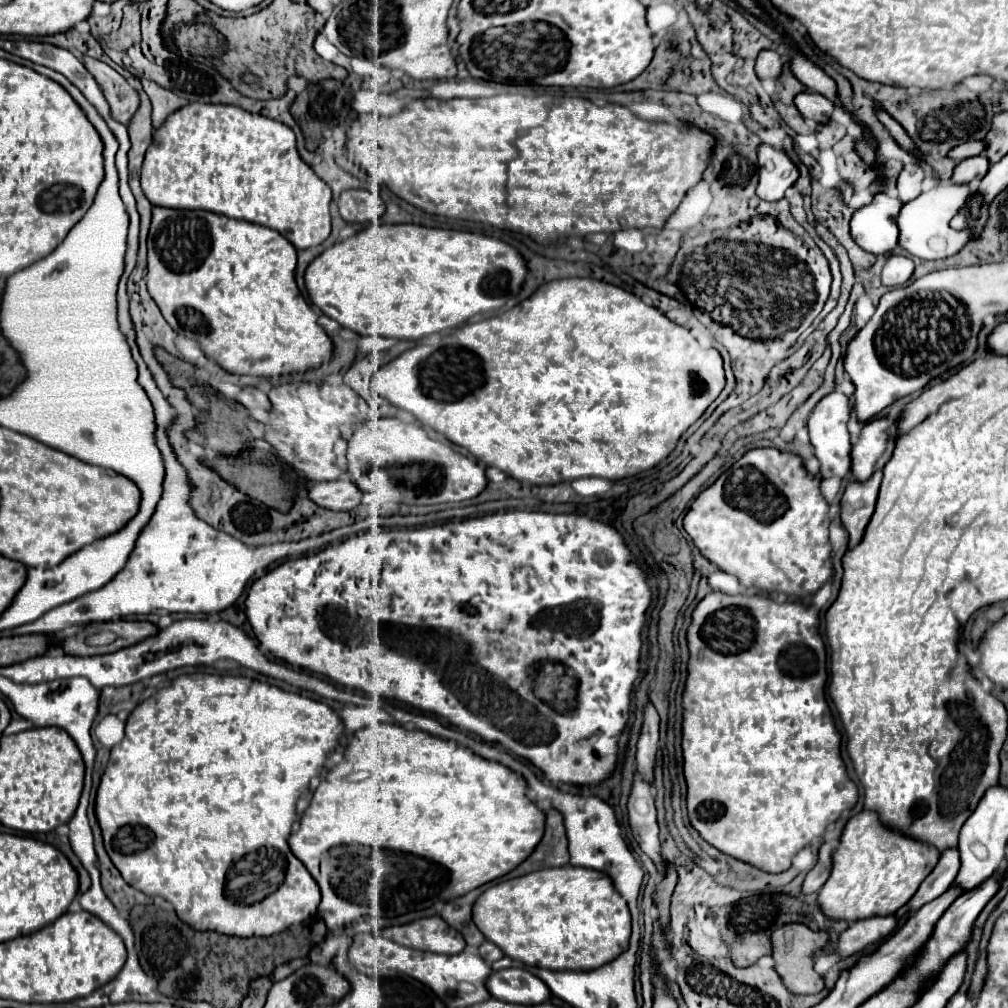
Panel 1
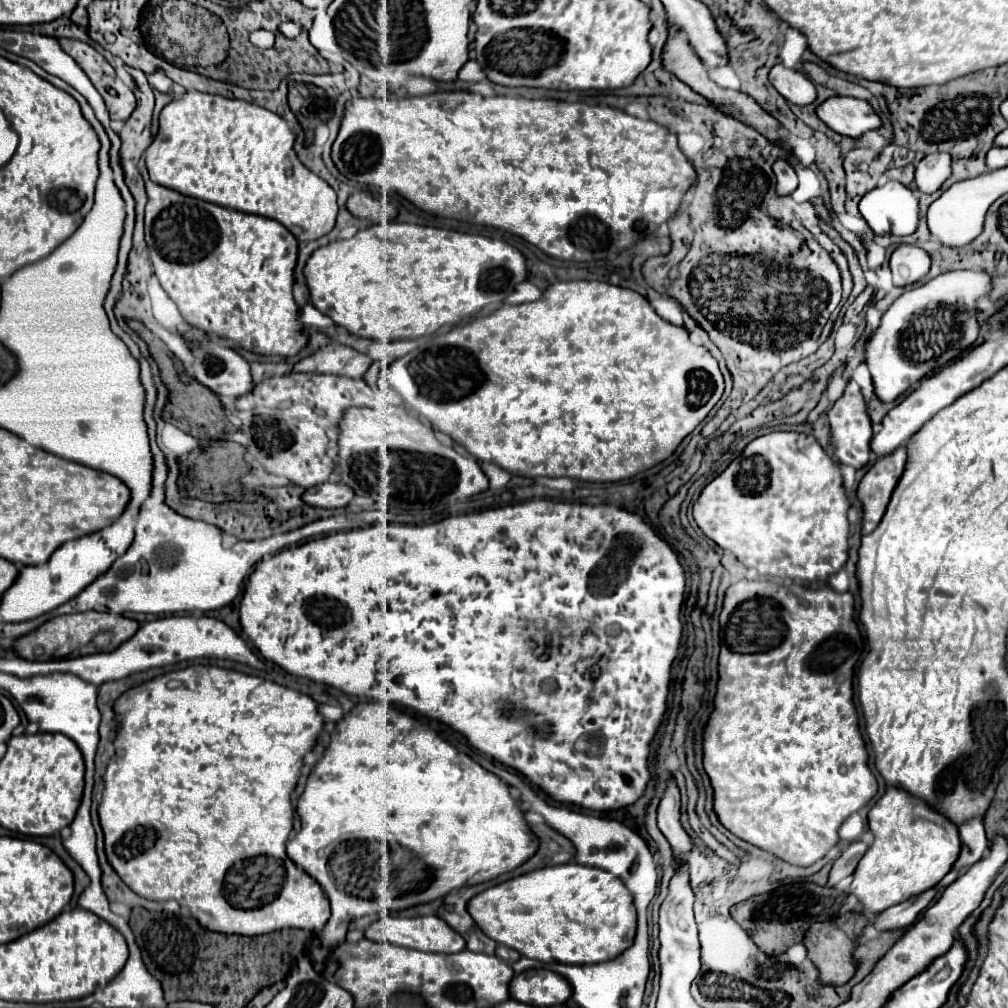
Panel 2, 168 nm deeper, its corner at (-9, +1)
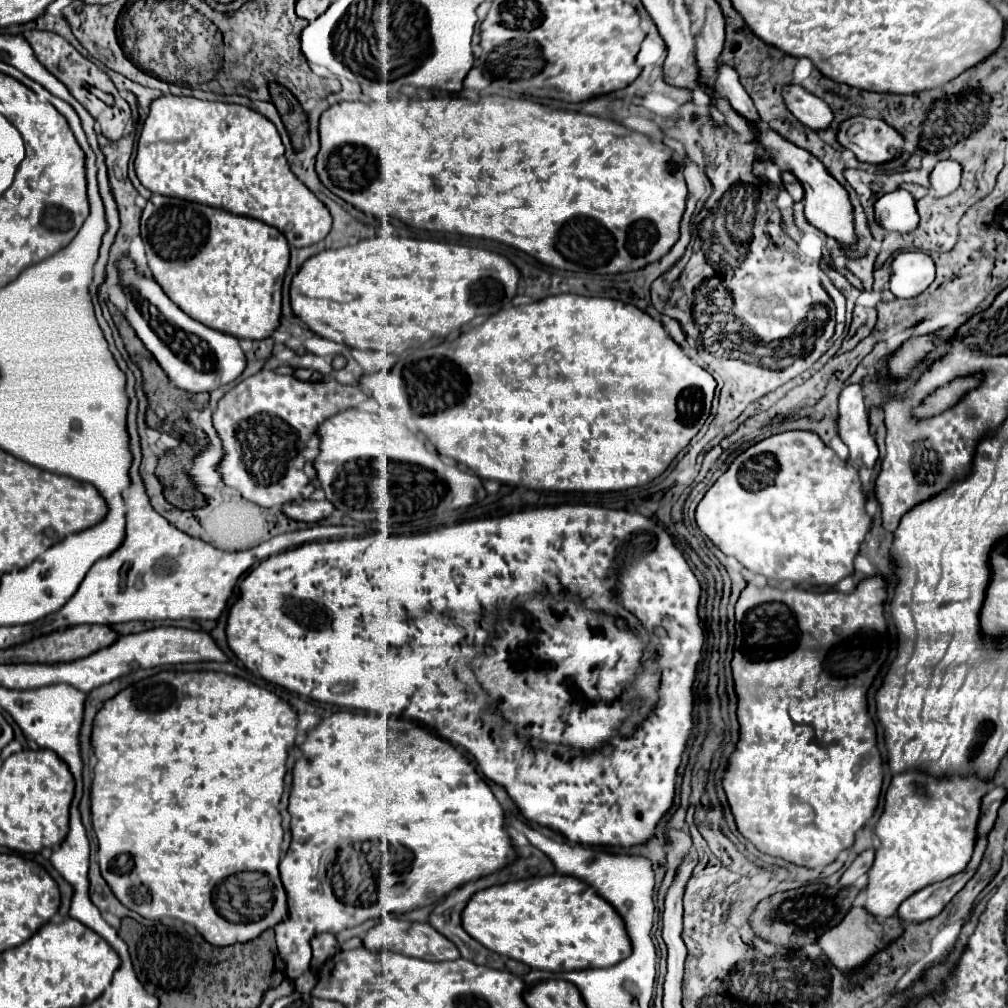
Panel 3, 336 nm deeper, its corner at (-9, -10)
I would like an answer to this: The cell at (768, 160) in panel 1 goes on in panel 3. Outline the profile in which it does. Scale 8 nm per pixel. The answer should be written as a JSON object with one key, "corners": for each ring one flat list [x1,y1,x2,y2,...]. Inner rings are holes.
{"corners":[[784,172,784,174,782,174,782,186,784,186,784,190,794,198,794,202,800,202,800,200,802,200,802,196,804,196,802,184,800,184,790,172]]}

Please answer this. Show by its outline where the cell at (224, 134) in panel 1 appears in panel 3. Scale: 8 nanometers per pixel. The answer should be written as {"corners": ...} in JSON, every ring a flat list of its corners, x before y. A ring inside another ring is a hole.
{"corners":[[162,96,154,100,150,106,150,116,140,132,138,156,134,164,138,180,150,192,200,202,230,214,258,218,260,222,278,228,292,248,312,246,324,240,332,228,328,208,288,168,284,144,274,124,270,124,270,120,266,120,262,114,240,104,208,102,186,96]]}

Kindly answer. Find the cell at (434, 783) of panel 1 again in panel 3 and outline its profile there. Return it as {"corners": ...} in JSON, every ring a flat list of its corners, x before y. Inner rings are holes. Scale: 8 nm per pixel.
{"corners":[[350,710,336,712,330,718,324,718,322,724,318,724,318,728,314,728,308,734,306,742,302,744,302,756,296,760,292,774,294,774,294,782,292,782,292,794,290,794,290,804,288,804,288,812,292,816,290,820,292,844,280,862,280,878,288,892,290,918,286,918,282,924,278,924,278,928,274,928,278,954,286,962,286,974,292,980,296,980,300,974,304,974,310,968,312,959,310,938,314,936,314,932,338,934,370,918,382,918,384,914,390,914,390,912,404,914,416,908,436,904,438,900,442,900,442,896,450,894,454,888,460,888,462,884,494,874,506,868,506,864,512,864,514,860,518,860,512,838,506,832,506,818,504,818,502,806,494,798,488,784,476,774,470,762,450,742,434,736,432,732,428,732,426,728,422,728,420,724,412,720,402,720,398,716,382,716,382,714,356,714]]}

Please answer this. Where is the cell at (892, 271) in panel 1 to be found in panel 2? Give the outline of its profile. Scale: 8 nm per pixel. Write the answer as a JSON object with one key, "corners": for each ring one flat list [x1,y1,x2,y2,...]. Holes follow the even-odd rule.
{"corners":[[900,245,890,257,892,281,896,287,912,285,920,281,930,269,930,257,916,245]]}

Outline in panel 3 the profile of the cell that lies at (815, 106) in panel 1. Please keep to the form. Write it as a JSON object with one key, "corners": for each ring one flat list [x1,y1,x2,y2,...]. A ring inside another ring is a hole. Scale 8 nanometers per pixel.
{"corners":[[866,116,840,122,836,138,844,148,852,150,858,160,870,164,882,164,900,156,904,144,904,138,882,118]]}

